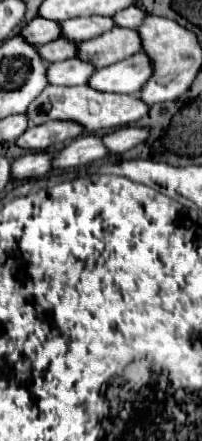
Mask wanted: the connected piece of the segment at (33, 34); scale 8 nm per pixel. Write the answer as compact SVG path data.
M37 16L31 22L27 22L27 26L21 30L21 36L27 42L31 42L31 46L41 46L45 42L59 38L59 24Z

